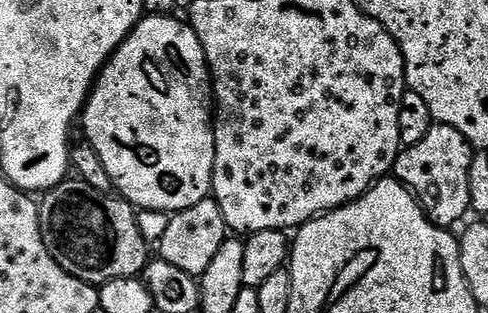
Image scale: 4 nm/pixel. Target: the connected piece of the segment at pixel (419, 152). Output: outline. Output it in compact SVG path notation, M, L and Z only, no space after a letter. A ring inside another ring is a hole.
M435 122L421 142L400 151L395 159L393 176L410 190L432 224L451 230L463 215L471 212L469 170L472 155L471 144L463 137L461 130Z

